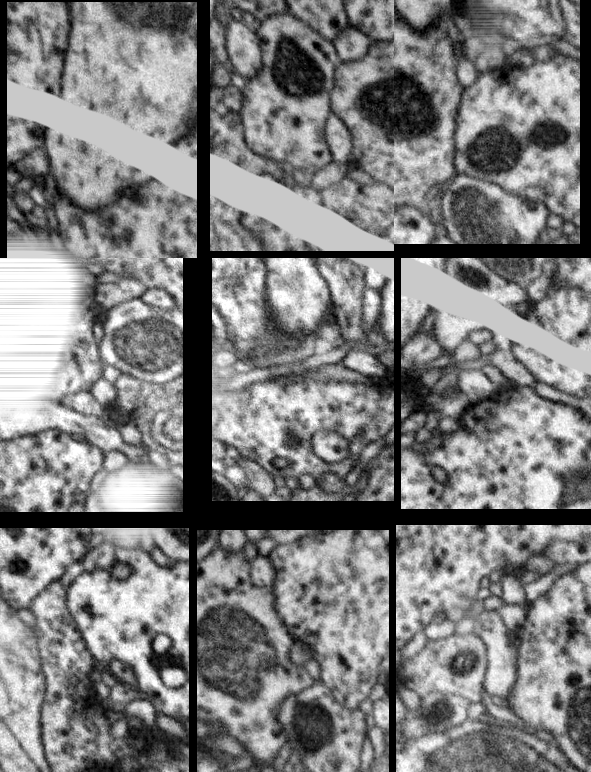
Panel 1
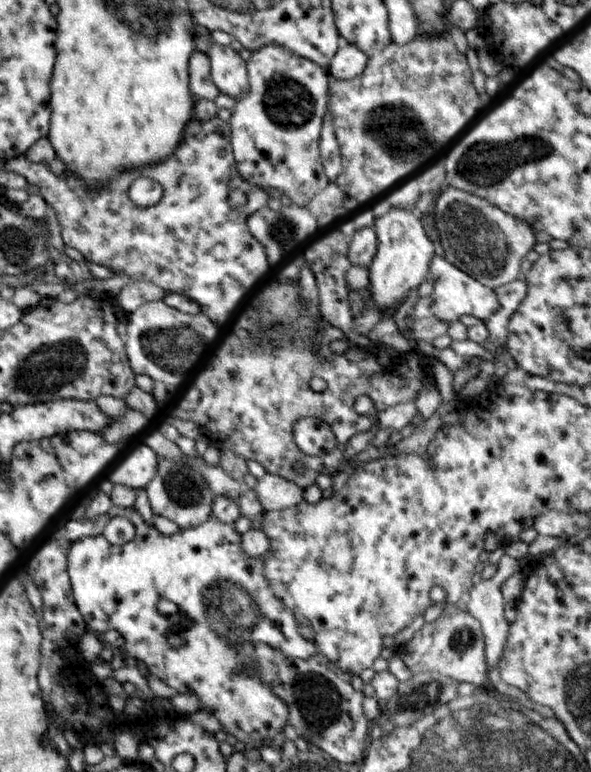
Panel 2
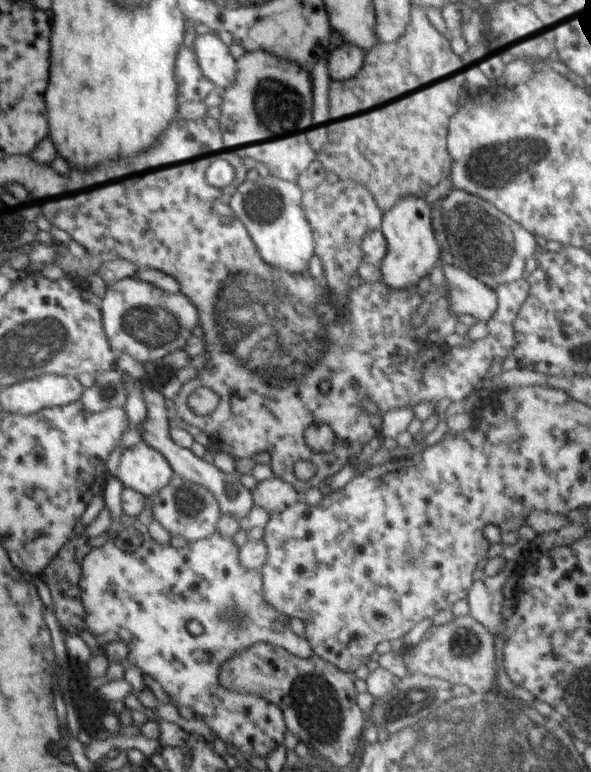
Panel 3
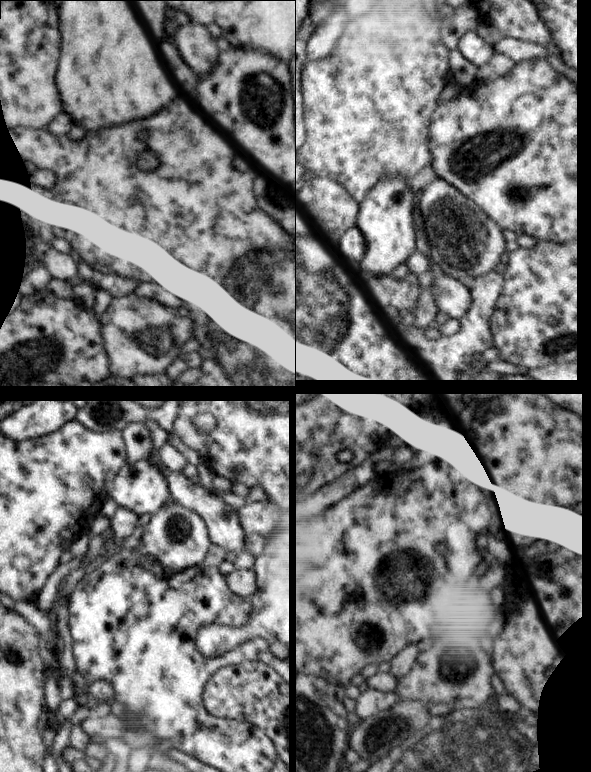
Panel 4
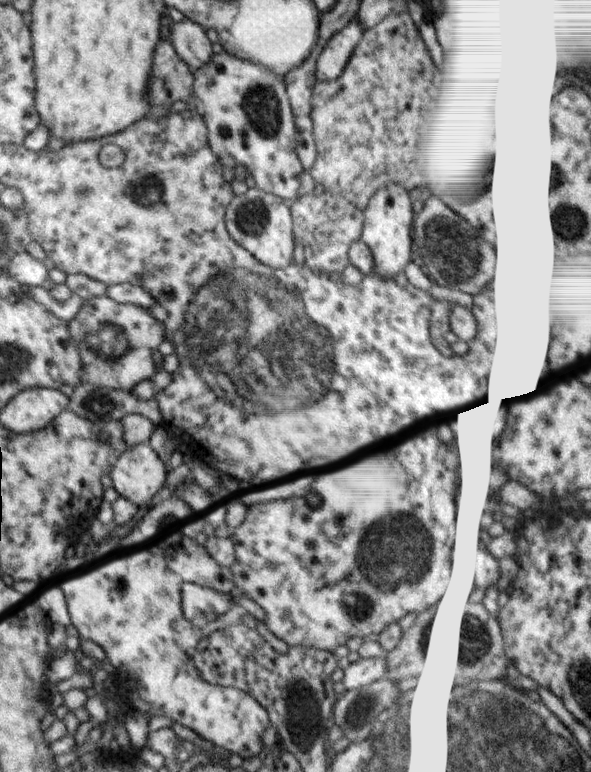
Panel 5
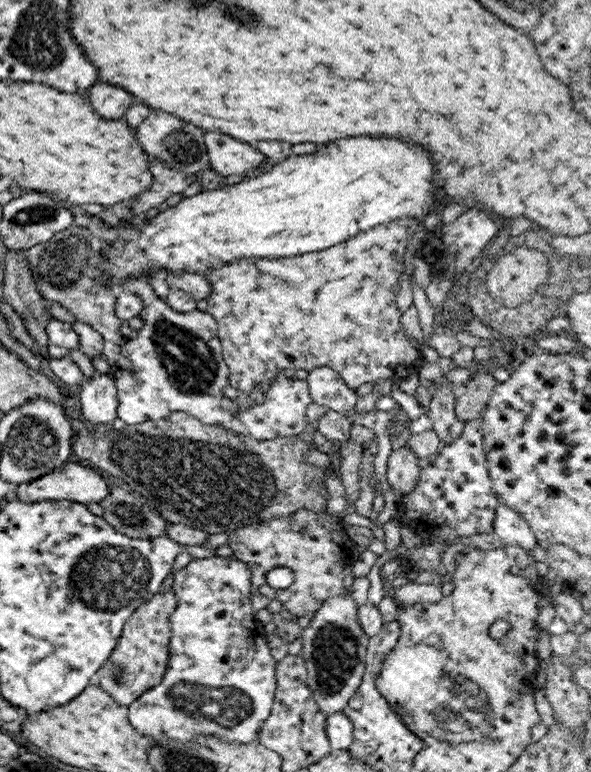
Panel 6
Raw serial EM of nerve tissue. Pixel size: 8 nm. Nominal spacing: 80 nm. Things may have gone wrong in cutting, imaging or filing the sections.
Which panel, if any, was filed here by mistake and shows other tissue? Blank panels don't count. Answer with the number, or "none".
6

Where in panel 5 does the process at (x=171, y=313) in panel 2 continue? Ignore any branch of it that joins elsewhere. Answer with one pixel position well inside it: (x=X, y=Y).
(x=117, y=341)

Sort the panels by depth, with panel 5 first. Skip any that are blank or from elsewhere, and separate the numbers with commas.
5, 4, 3, 2, 1

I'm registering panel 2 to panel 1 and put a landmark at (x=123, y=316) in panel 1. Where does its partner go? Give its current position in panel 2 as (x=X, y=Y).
(x=155, y=320)

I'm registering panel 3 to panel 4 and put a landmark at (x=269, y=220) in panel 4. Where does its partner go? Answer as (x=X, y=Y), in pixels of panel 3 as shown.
(x=245, y=234)

